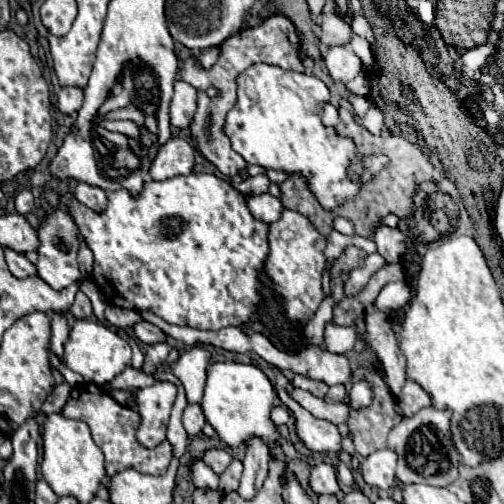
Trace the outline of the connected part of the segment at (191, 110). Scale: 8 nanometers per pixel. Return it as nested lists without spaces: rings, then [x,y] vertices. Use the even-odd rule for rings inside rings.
[[[183,79],[175,81],[175,95],[171,99],[171,125],[187,129],[197,109],[197,89]]]

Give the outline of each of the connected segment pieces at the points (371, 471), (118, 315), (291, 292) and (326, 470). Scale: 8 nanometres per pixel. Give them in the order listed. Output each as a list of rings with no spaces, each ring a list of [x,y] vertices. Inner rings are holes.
[[[379,449],[361,461],[361,475],[367,485],[391,489],[395,485],[397,457],[391,449]]]
[[[107,307],[105,317],[109,319],[109,323],[113,323],[115,327],[121,327],[121,329],[131,329],[131,325],[135,325],[135,321],[141,321],[141,315],[137,311],[127,311],[127,309],[119,309],[119,307]]]
[[[283,211],[283,217],[275,223],[271,223],[269,229],[269,257],[265,261],[265,273],[273,279],[275,291],[285,299],[287,303],[287,317],[291,323],[303,321],[307,323],[313,313],[317,311],[321,299],[323,299],[323,289],[321,289],[321,275],[325,269],[325,249],[327,241],[325,237],[315,229],[315,225],[303,217],[297,211]],[[289,233],[293,235],[289,239]]]
[[[319,463],[311,469],[311,475],[309,475],[309,485],[315,493],[339,493],[339,483],[337,483],[337,471],[335,471],[335,465],[331,463]]]

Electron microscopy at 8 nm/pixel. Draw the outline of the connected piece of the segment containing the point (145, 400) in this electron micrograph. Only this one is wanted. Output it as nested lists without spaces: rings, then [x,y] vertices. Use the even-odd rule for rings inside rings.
[[[161,381],[159,385],[135,391],[135,405],[141,415],[137,441],[143,447],[155,447],[161,441],[165,441],[169,413],[175,395],[177,395],[177,387],[169,381]]]

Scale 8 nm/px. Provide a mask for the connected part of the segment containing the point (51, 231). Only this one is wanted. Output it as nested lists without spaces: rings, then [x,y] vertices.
[[[59,205],[45,215],[45,219],[37,227],[39,235],[39,261],[37,261],[37,273],[39,277],[49,283],[53,289],[65,289],[73,281],[79,279],[79,267],[77,263],[77,253],[81,249],[79,245],[79,229],[69,213],[69,209],[61,209]]]

